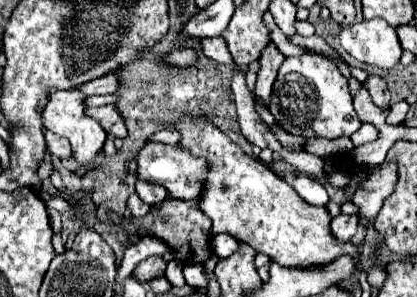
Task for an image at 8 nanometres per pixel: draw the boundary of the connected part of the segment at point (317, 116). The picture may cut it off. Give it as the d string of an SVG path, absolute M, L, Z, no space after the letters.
M302 53L298 57L284 59L270 95L270 113L288 133L304 135L308 139L336 139L340 135L352 135L362 125L352 107L348 79L320 53Z

